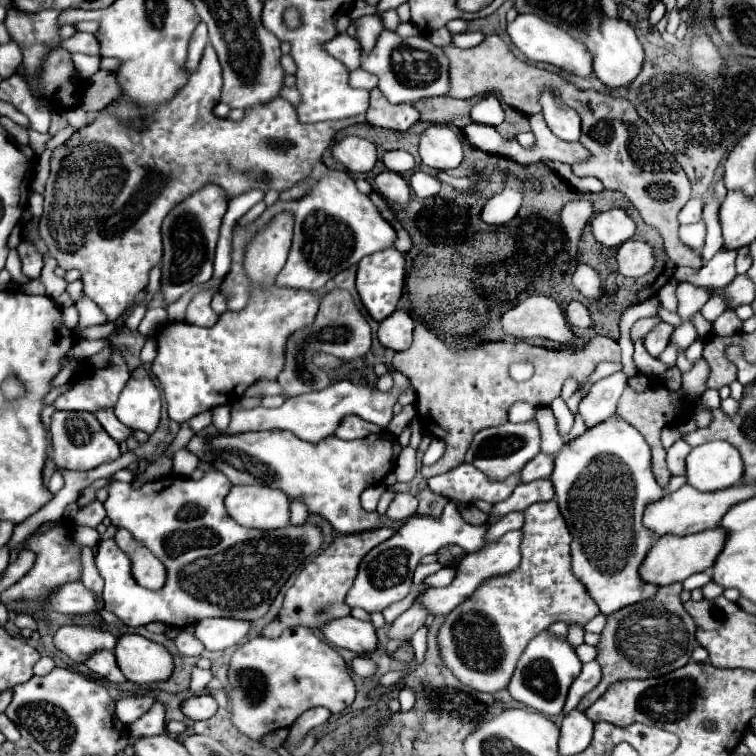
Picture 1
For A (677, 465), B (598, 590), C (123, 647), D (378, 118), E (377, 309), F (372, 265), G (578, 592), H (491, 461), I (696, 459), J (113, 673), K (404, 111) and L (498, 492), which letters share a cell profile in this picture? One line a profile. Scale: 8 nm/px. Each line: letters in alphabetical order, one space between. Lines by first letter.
A
B
C
D K
E F
G
H
I
J
L

